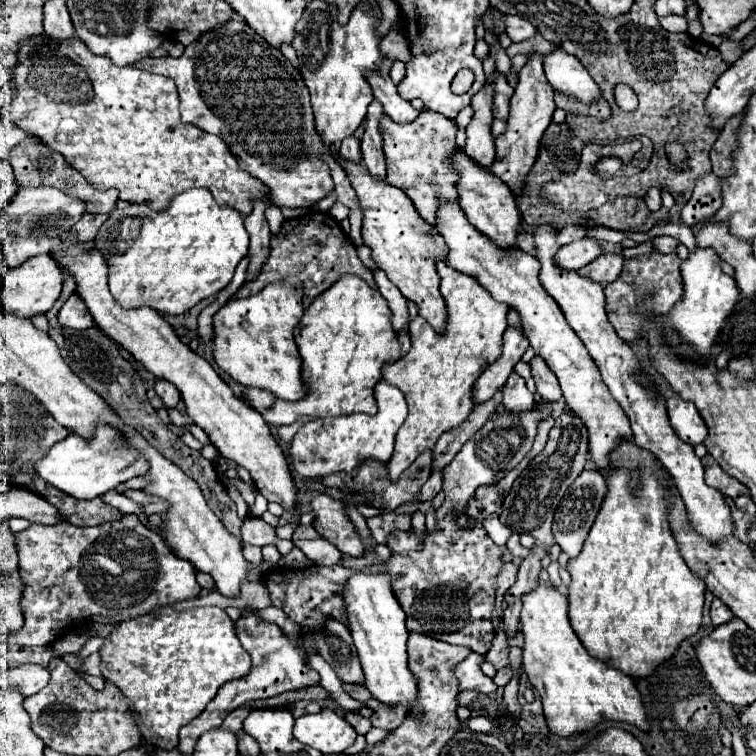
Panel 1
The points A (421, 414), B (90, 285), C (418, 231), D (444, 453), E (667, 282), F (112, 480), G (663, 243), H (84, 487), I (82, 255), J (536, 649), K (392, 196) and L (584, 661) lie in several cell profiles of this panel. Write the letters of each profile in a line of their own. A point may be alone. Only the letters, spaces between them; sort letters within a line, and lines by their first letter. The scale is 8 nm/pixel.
A
B I
C K
D
E
F H
G
J L

